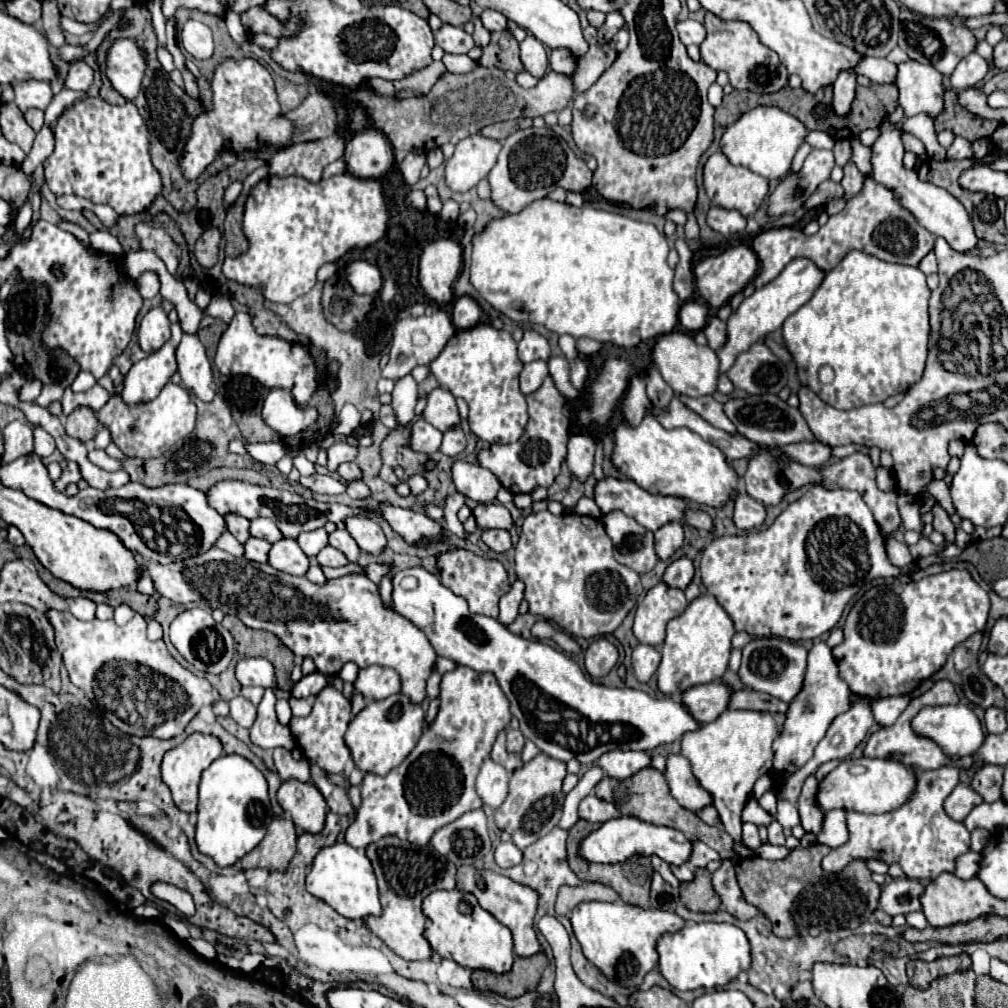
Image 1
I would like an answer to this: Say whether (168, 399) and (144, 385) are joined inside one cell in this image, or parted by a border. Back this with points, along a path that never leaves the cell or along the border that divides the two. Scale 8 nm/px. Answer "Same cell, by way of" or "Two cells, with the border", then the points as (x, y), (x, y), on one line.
Two cells, with the border (121, 395), (121, 398), (127, 404), (138, 404), (142, 401), (148, 402), (156, 398), (159, 392), (171, 381)

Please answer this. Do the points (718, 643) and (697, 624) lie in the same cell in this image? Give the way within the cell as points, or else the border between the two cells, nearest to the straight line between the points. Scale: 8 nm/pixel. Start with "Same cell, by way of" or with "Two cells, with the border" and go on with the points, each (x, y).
Same cell, by way of (709, 632)

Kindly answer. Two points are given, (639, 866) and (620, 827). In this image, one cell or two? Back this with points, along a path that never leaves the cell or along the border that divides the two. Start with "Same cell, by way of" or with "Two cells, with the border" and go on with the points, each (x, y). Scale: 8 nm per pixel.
Two cells, with the border (600, 823), (596, 830), (593, 830), (587, 837), (584, 837), (579, 846), (578, 855), (583, 860), (595, 864), (618, 864), (635, 856), (650, 857)

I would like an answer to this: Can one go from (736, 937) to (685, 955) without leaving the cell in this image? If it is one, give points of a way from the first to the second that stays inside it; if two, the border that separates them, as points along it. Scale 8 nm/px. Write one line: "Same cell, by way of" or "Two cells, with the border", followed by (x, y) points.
Same cell, by way of (710, 943)

